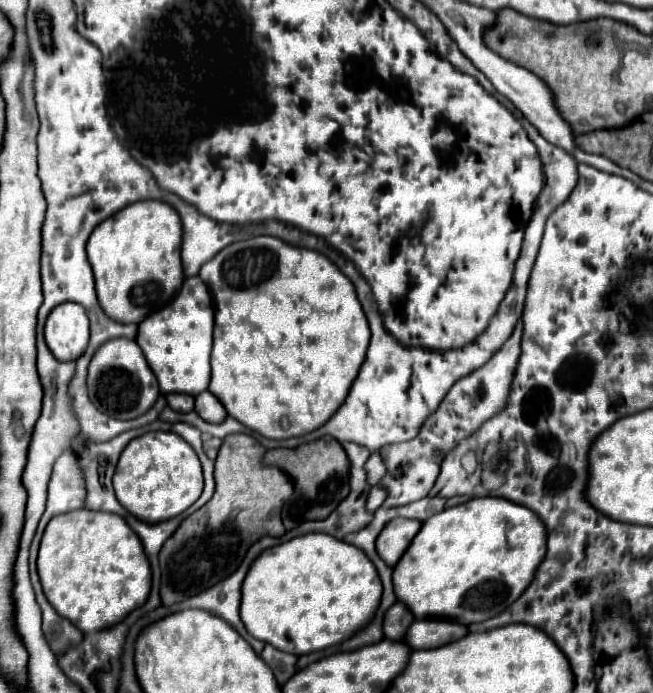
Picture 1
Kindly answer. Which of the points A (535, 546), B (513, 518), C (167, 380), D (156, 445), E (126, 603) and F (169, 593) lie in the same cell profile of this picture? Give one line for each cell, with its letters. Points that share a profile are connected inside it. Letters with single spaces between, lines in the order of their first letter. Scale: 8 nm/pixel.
A B
C
D
E
F

